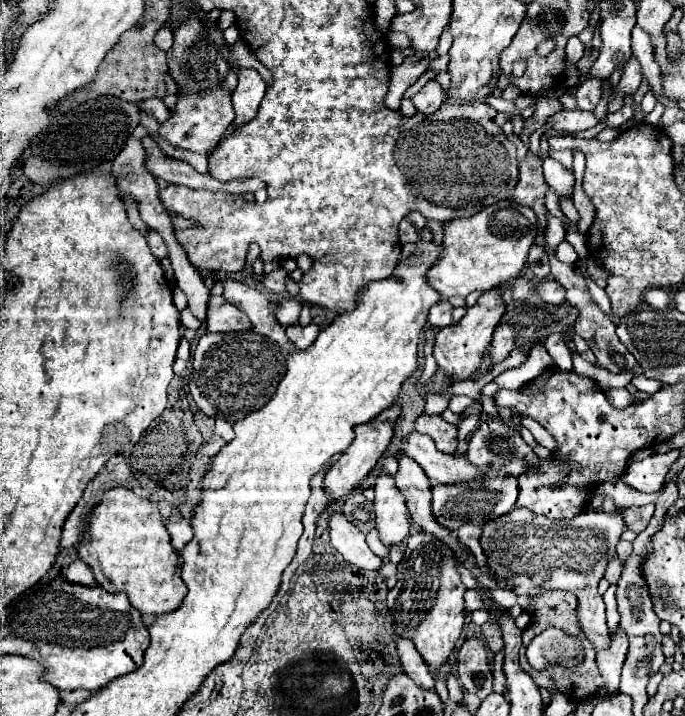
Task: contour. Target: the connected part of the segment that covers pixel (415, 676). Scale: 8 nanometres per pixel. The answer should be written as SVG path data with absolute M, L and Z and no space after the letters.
M393 637L393 639L397 643L397 651L399 651L405 673L417 685L423 685L423 689L435 689L435 675L429 671L423 657L415 651L415 645L411 641L407 641L407 639L401 639L401 637Z

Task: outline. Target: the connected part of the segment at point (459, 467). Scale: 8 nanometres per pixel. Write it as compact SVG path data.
M415 431L401 439L399 449L393 457L415 459L433 485L479 479L479 469L475 469L465 457L453 457L437 451L435 441L429 435L419 435Z

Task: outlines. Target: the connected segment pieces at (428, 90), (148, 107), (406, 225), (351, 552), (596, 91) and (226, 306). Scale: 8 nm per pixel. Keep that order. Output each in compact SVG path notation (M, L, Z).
M429 79L427 85L417 95L413 95L411 101L417 107L417 111L421 111L421 113L435 113L441 107L441 103L445 101L445 91L441 89L441 85L435 79Z
M147 99L147 101L141 103L141 109L143 109L147 115L155 117L159 123L167 121L167 117L171 115L171 111L165 107L163 99Z
M405 217L399 223L399 241L401 243L419 243L419 239L421 239L421 231Z
M331 513L329 517L331 545L343 555L343 559L359 569L377 571L382 566L382 559L377 557L365 541L365 535L345 519L343 513Z
M589 79L581 85L577 85L573 89L573 95L577 99L577 109L593 111L601 99L601 79Z
M211 295L207 303L207 331L215 333L231 333L231 331L247 331L251 323L247 315L239 311L235 305L225 301L221 295Z

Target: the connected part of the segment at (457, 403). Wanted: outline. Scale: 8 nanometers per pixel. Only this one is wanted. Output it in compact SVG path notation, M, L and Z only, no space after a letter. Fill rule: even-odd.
M453 395L451 396L451 401L449 401L449 409L451 409L453 413L463 413L471 403L473 403L473 401L467 396Z

